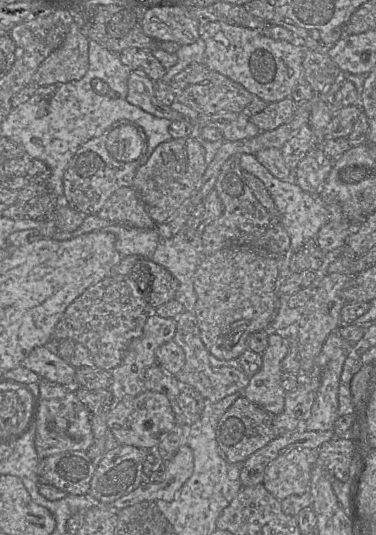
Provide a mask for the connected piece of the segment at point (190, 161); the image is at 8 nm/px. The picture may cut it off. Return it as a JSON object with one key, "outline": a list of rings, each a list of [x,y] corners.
{"outline":[[[192,136],[172,138],[160,143],[148,160],[138,167],[133,179],[133,188],[156,225],[174,217],[182,204],[192,195],[206,168],[205,150],[199,140]]]}

